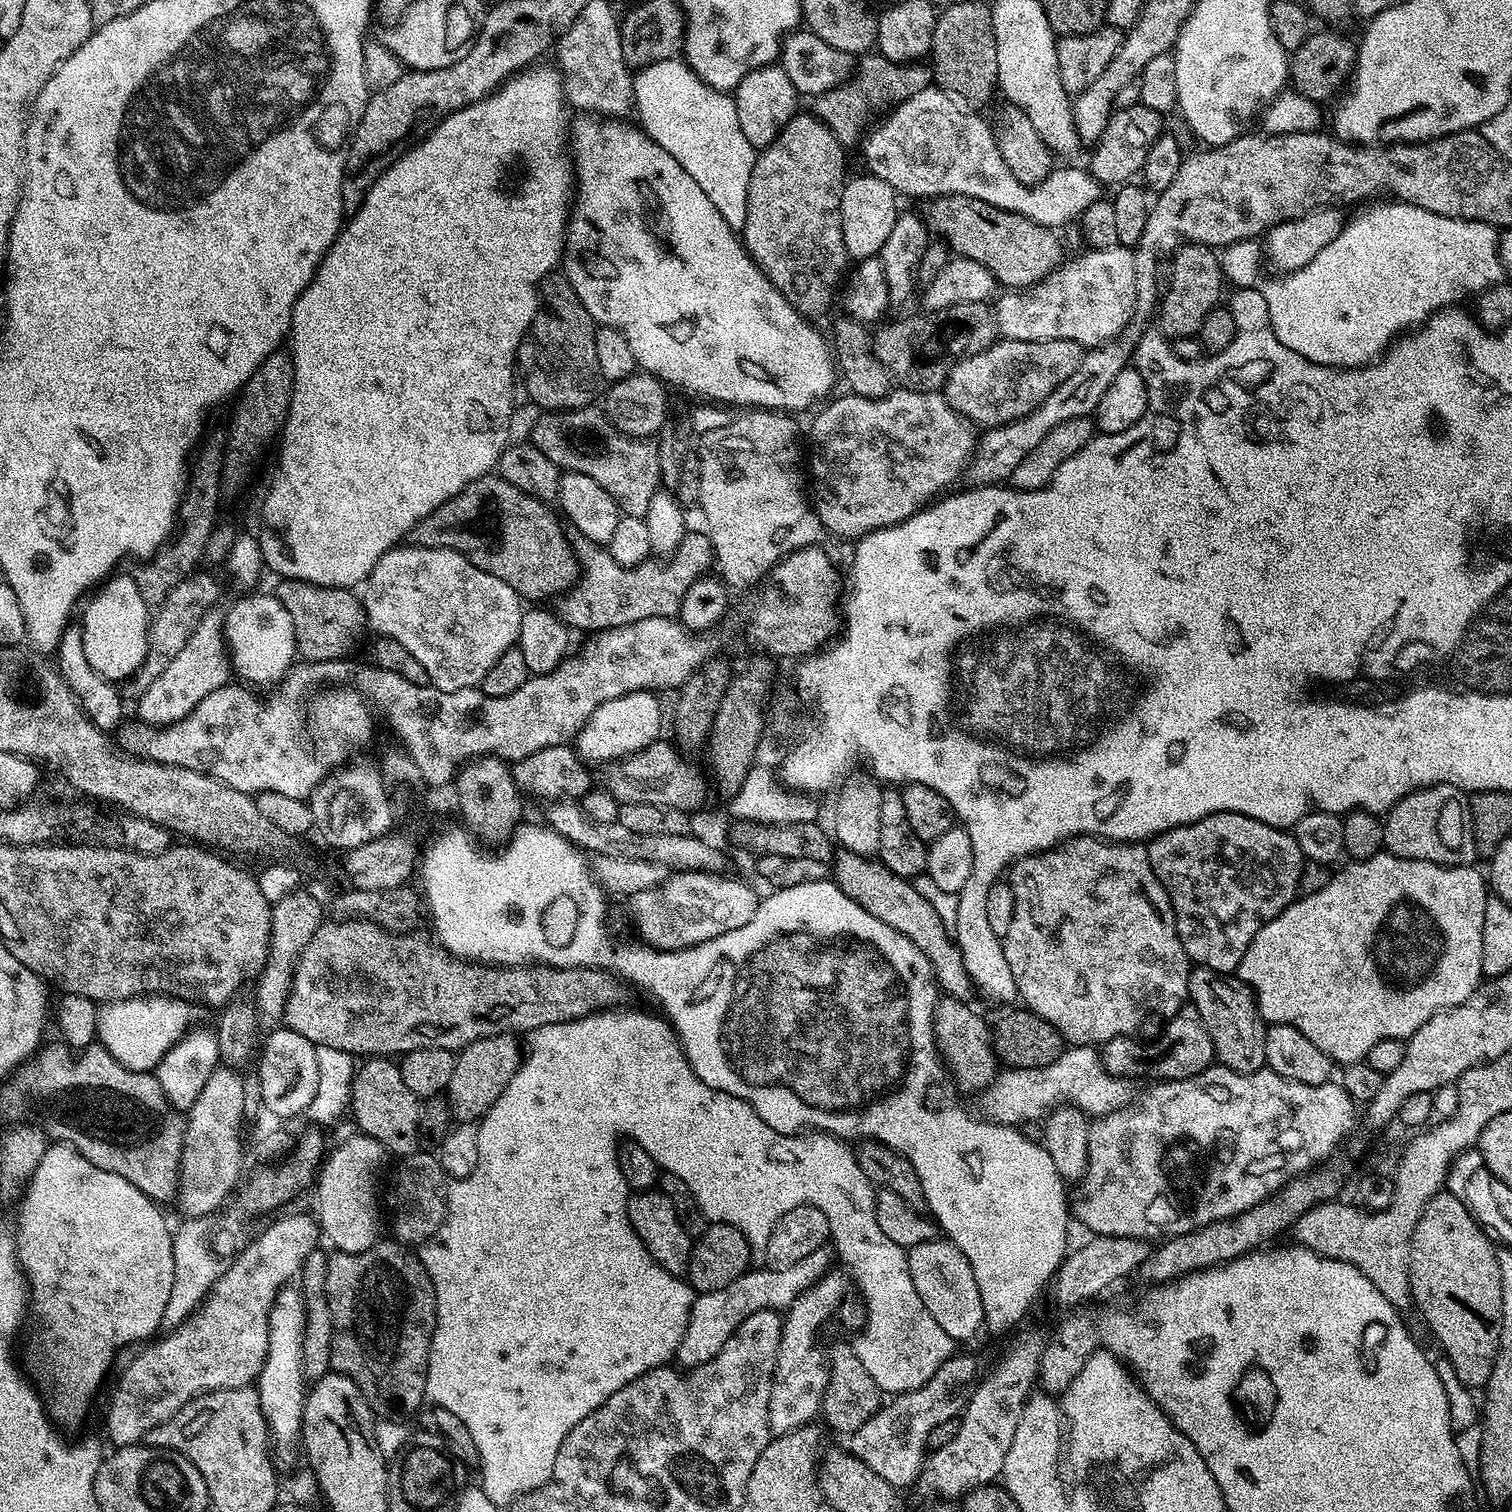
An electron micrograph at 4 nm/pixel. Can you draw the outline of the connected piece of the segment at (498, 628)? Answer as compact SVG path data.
M404 547L389 548L386 554L382 554L382 558L378 558L374 570L363 585L362 603L364 613L368 615L368 628L371 631L376 631L376 634L380 636L394 638L394 642L402 642L402 646L406 646L406 650L410 650L410 654L414 654L414 658L418 658L418 662L422 662L422 667L426 670L431 687L443 692L457 692L463 688L477 687L483 680L486 670L490 670L490 666L494 666L494 662L498 662L498 658L502 658L502 654L506 654L506 650L510 650L519 641L520 623L525 613L525 609L520 608L522 597L510 586L506 586L506 582L502 582L502 578L494 578L494 574L486 574L486 570L478 570L478 566L469 562L461 552L455 552L449 548Z

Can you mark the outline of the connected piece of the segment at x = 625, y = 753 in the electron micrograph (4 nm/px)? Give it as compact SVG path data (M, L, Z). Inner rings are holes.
M648 690L631 692L622 698L606 702L603 708L594 710L594 714L586 722L578 737L579 755L588 762L591 760L620 762L657 743L661 739L660 704L652 696L655 695Z

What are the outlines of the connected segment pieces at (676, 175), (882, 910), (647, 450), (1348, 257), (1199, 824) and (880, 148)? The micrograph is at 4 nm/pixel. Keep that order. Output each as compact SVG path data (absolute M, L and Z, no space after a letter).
M612 118L601 119L600 125L589 134L588 140L571 141L570 163L574 169L574 199L570 204L570 215L564 233L564 251L562 253L562 276L568 285L578 294L582 306L596 321L597 325L616 328L630 344L630 351L637 365L651 376L657 376L665 385L677 384L680 388L689 388L700 396L710 396L711 401L721 405L748 404L752 410L783 410L788 414L797 414L804 404L812 404L816 396L824 396L838 380L838 365L833 349L824 341L824 336L815 328L813 321L787 300L783 294L764 276L764 271L752 260L743 246L741 237L732 233L728 220L721 209L706 198L702 186L662 150L662 146L649 138L647 132L639 127L627 128L624 122Z
M847 850L835 853L830 872L834 877L835 887L844 891L854 902L858 902L858 906L862 906L867 912L874 914L874 918L878 918L878 922L882 922L886 926L898 930L898 934L910 938L910 942L914 942L914 946L918 946L918 950L922 950L922 954L926 954L926 958L932 964L932 974L936 978L941 993L950 995L955 1000L963 1001L969 999L968 995L973 995L972 979L970 974L966 974L966 966L962 962L960 948L954 943L950 930L938 918L938 912L930 906L930 902L926 902L923 891L912 885L915 883L894 874L885 864L881 864L879 859Z
M596 406L568 410L563 415L556 410L545 411L532 424L530 442L535 448L542 450L542 454L546 454L546 458L550 458L554 466L558 466L564 472L581 472L586 474L586 478L594 478L594 482L598 482L598 486L602 486L602 490L606 490L606 494L614 498L623 515L644 517L646 510L650 510L650 498L654 498L662 484L657 445L651 439L637 438L628 436L625 432L615 431L611 419L601 409L600 412Z
M1407 202L1388 203L1392 204L1380 204L1377 208L1372 208L1369 212L1354 217L1349 224L1347 221L1341 227L1340 233L1306 266L1302 266L1296 272L1290 272L1276 278L1280 280L1272 280L1268 285L1263 285L1264 301L1270 310L1270 322L1278 342L1282 342L1290 350L1302 354L1307 360L1314 361L1315 364L1327 364L1337 368L1359 368L1373 363L1397 337L1423 324L1432 313L1455 305L1460 302L1456 300L1462 299L1463 296L1470 295L1469 297L1471 297L1473 294L1485 292L1487 288L1492 288L1505 279L1504 267L1497 249L1495 247L1472 248L1471 242L1468 241L1471 236L1482 232L1481 225L1470 220L1451 220L1445 216L1435 216L1433 212L1421 212L1419 208L1415 208Z
M1215 812L1201 820L1180 824L1153 836L1146 847L1150 866L1172 903L1178 938L1189 961L1201 968L1225 974L1239 969L1242 954L1246 954L1254 934L1258 934L1266 922L1278 918L1278 914L1282 914L1282 910L1289 908L1297 899L1300 872L1306 863L1291 831L1275 828L1237 812Z
M929 86L921 87L907 98L899 101L900 105L877 126L867 133L864 144L864 160L868 163L867 171L871 175L884 179L897 193L905 192L908 196L969 196L975 200L986 202L995 208L1013 212L1019 216L1030 218L1042 226L1060 230L1063 224L1068 224L1079 218L1086 206L1094 206L1102 199L1102 185L1092 177L1091 171L1080 168L1053 167L1041 184L1031 186L1018 182L1010 170L1010 166L1002 158L996 145L996 134L993 125L988 125L979 116L977 109L953 92L944 88Z

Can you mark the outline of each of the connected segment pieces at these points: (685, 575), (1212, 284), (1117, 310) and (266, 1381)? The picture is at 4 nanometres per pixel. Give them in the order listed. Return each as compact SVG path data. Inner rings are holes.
M689 531L672 555L663 562L649 558L633 568L624 568L608 553L607 547L590 544L580 538L575 541L576 558L580 562L580 578L559 597L558 615L569 629L581 628L587 634L603 628L617 628L651 616L675 617L690 586L713 567L712 543L703 531Z
M1184 242L1175 249L1176 257L1172 260L1172 277L1168 280L1168 289L1163 289L1162 299L1158 304L1159 331L1165 337L1196 336L1202 322L1210 310L1221 303L1220 287L1226 284L1222 271L1222 260L1213 249L1206 244Z
M1098 248L1095 250L1088 250L1085 256L1080 256L1077 260L1072 260L1061 263L1059 266L1052 269L1047 276L1038 284L1033 284L1030 288L1023 290L1004 290L1001 291L1001 296L995 297L994 303L994 317L996 319L996 326L999 335L1005 340L1072 340L1075 344L1083 346L1085 349L1091 350L1098 348L1102 344L1107 344L1109 341L1117 339L1123 333L1124 329L1128 327L1132 313L1136 306L1136 295L1134 294L1134 258L1132 257L1133 249L1121 248Z
M286 1286L275 1298L270 1313L270 1343L263 1370L256 1379L256 1389L262 1406L264 1421L274 1447L275 1457L288 1463L300 1440L301 1418L304 1413L306 1377L302 1366L302 1342L305 1330L305 1308L303 1293L296 1287Z

